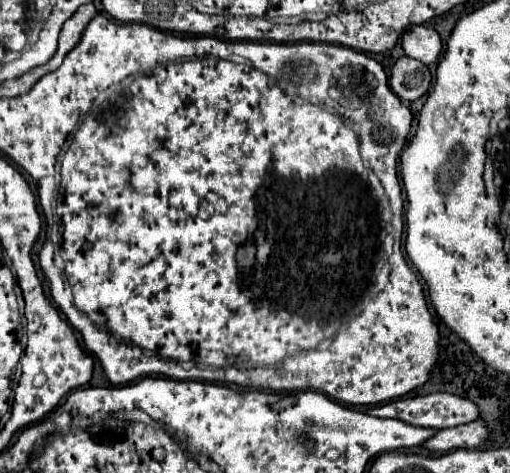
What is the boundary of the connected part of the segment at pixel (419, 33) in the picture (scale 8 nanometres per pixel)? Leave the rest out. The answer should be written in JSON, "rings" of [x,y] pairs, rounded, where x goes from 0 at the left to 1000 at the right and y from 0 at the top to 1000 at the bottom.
{"rings":[[[810,53],[790,70],[790,104],[794,116],[814,121],[833,137],[845,137],[861,125],[869,95],[861,70],[849,57]]]}

